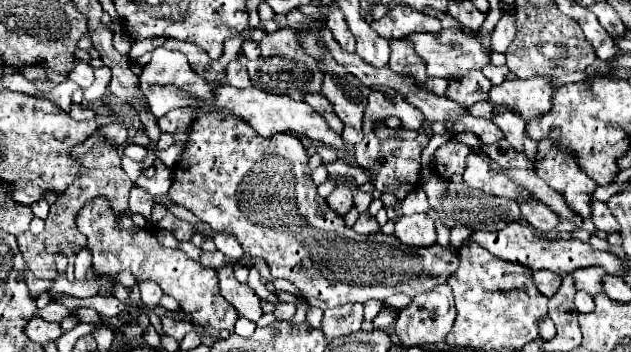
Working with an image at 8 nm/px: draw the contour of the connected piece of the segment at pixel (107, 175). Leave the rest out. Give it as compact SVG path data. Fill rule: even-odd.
M94 131L90 135L90 139L84 145L78 147L78 155L80 153L84 153L84 159L86 159L86 161L82 161L82 175L50 207L50 215L46 219L46 229L40 235L32 235L28 231L28 233L22 233L22 235L16 237L18 249L24 257L24 261L26 261L26 267L36 277L42 277L42 279L54 279L58 275L56 265L54 265L54 253L60 251L66 257L70 257L70 255L78 255L86 247L88 241L76 229L76 215L78 215L80 207L84 207L86 203L90 203L96 197L104 197L104 199L108 199L108 203L112 207L112 213L116 213L116 219L124 217L126 211L128 211L128 197L130 197L130 189L132 189L134 183L130 181L130 177L120 167L118 149L112 143L108 143L108 139L100 131Z

